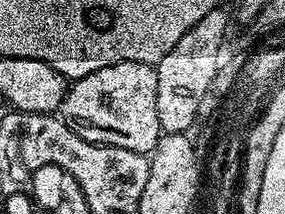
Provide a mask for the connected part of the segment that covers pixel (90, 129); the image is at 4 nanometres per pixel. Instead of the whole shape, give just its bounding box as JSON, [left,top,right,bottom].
[58,63,162,155]

